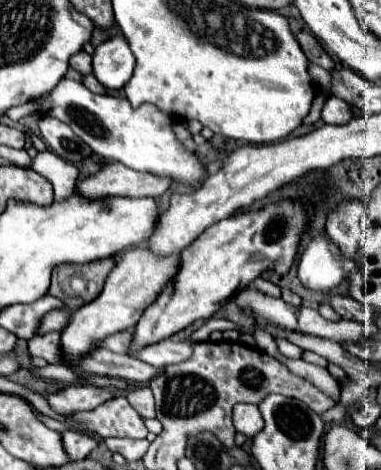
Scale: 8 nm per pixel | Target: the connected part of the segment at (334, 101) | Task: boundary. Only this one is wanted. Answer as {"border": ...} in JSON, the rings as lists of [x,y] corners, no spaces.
{"border":[[[329,96],[325,106],[323,106],[321,118],[327,124],[347,124],[353,118],[353,114],[351,114],[351,108],[349,108],[349,104],[345,100]]]}

